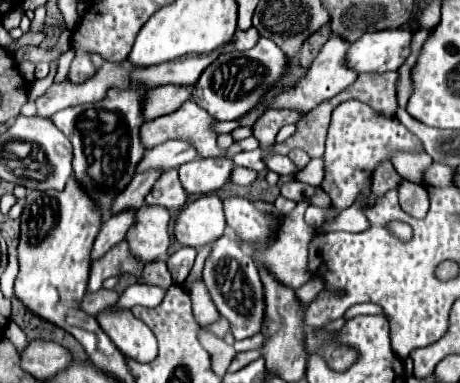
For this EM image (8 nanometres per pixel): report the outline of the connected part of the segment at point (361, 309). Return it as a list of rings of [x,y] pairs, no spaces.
[[[372,303],[357,304],[345,313],[345,319],[351,319],[355,315],[385,315],[379,305]]]

